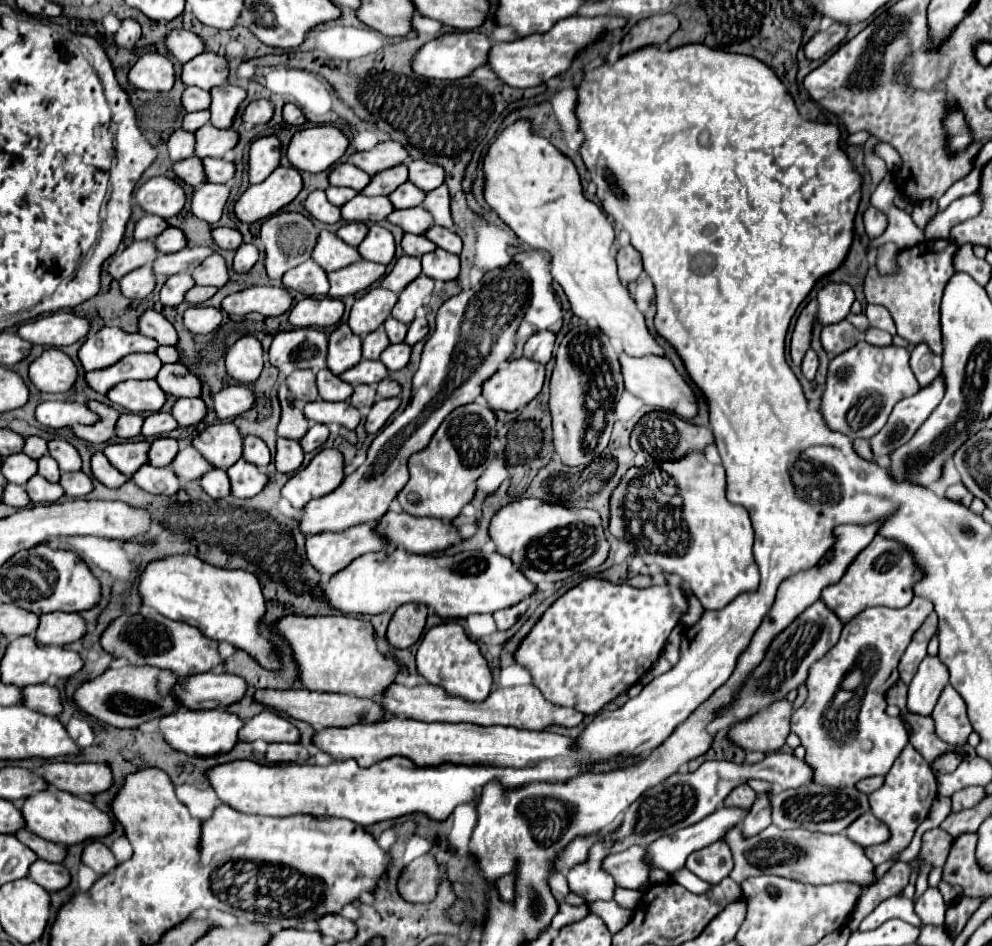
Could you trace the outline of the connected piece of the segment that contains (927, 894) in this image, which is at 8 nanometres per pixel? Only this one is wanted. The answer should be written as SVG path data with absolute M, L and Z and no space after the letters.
M928 887L916 901L914 911L924 925L944 925L946 903L936 887Z

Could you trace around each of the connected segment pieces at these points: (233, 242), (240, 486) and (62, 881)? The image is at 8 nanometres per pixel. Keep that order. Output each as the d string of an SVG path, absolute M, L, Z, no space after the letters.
M228 227L212 229L212 237L214 237L214 241L220 249L236 251L242 245L242 235L240 235L238 229L228 229Z
M238 459L228 469L228 477L232 483L232 495L242 497L242 499L258 495L264 489L264 485L268 483L266 473L244 459Z
M36 861L30 867L32 881L36 881L40 887L44 887L48 893L62 891L70 885L70 873L62 863L48 863L48 861Z

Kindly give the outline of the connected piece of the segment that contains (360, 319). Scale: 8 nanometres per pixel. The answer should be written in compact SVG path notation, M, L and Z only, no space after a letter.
M376 287L368 291L360 299L356 299L350 311L350 319L348 319L350 329L360 337L372 333L390 317L390 311L396 305L396 301L398 301L398 295L388 289Z

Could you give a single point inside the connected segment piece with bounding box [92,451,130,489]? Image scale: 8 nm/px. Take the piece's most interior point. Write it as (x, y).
(105, 473)

